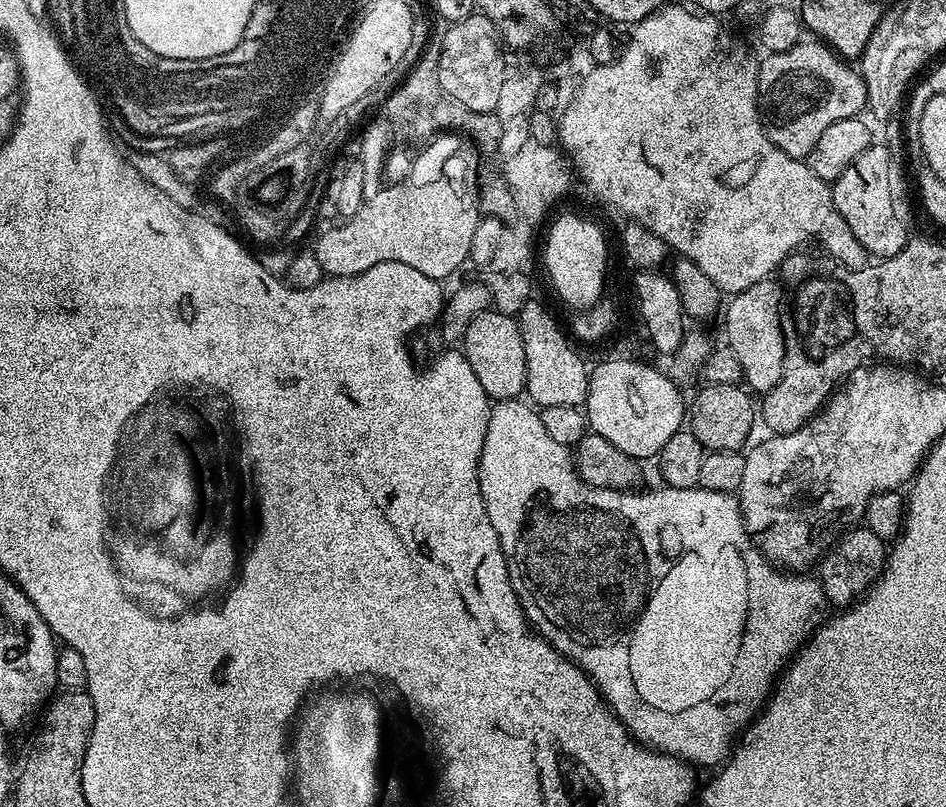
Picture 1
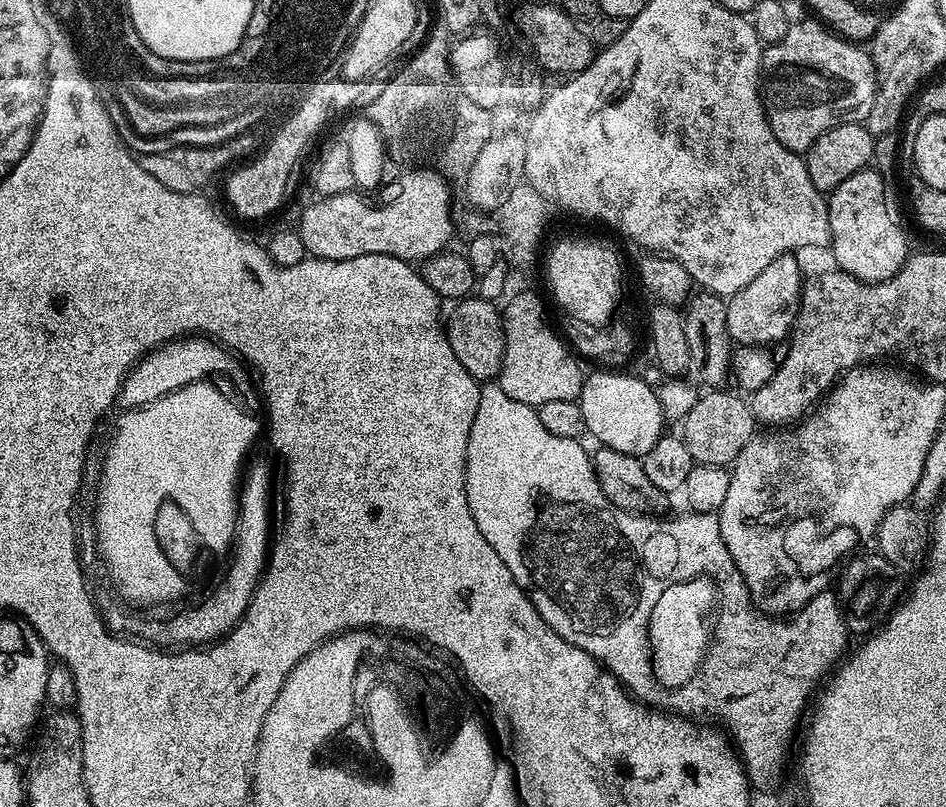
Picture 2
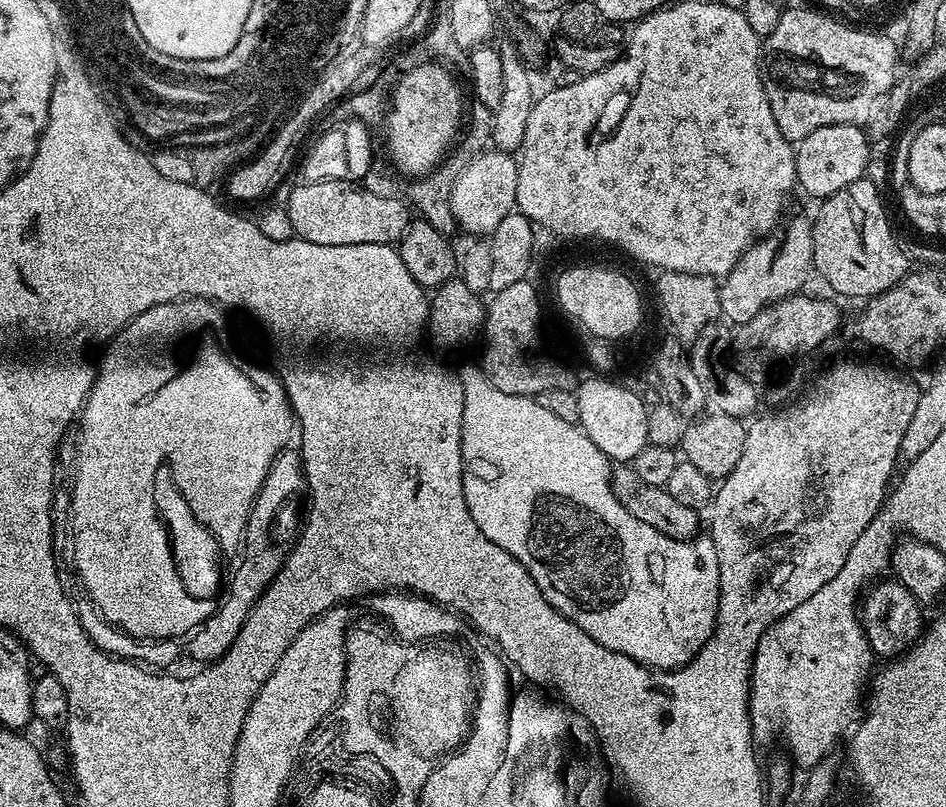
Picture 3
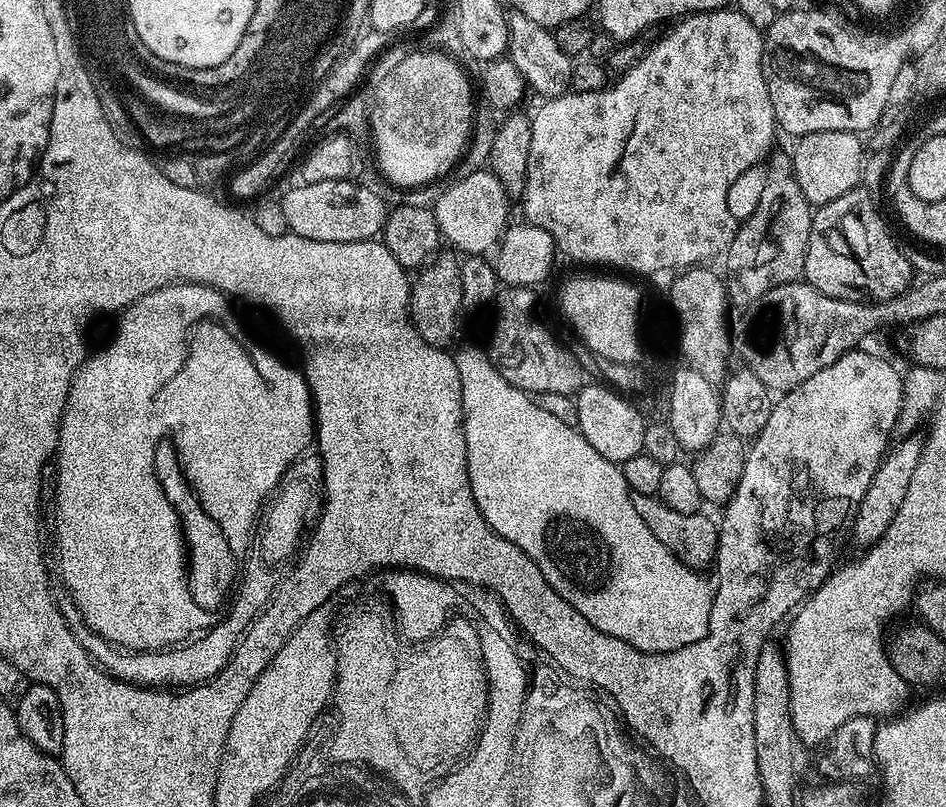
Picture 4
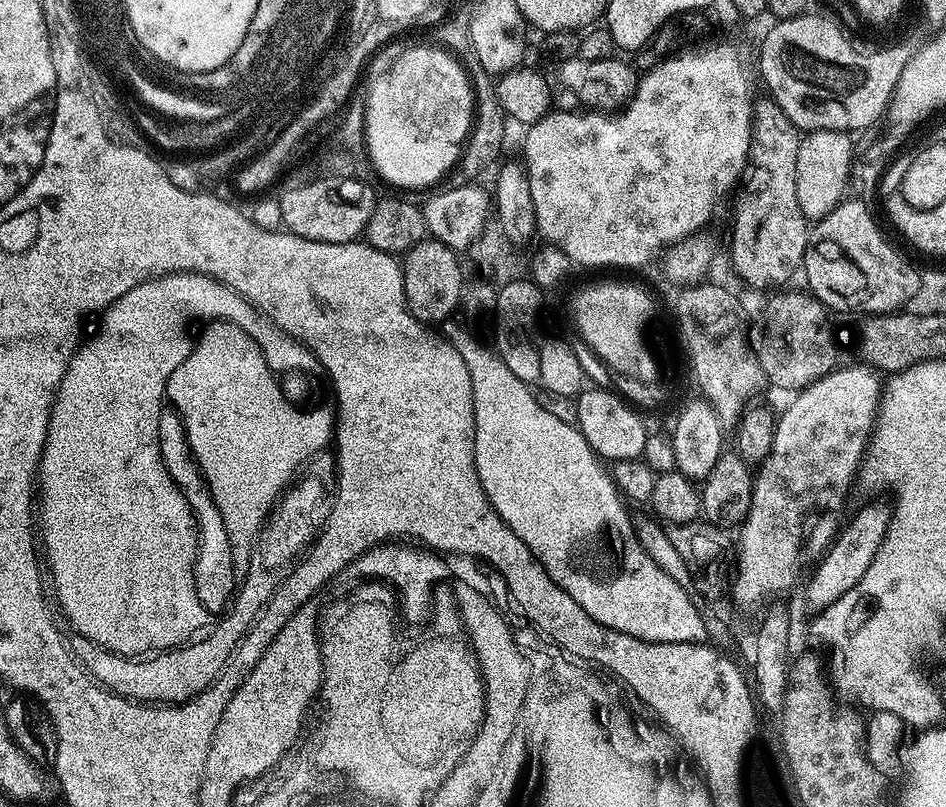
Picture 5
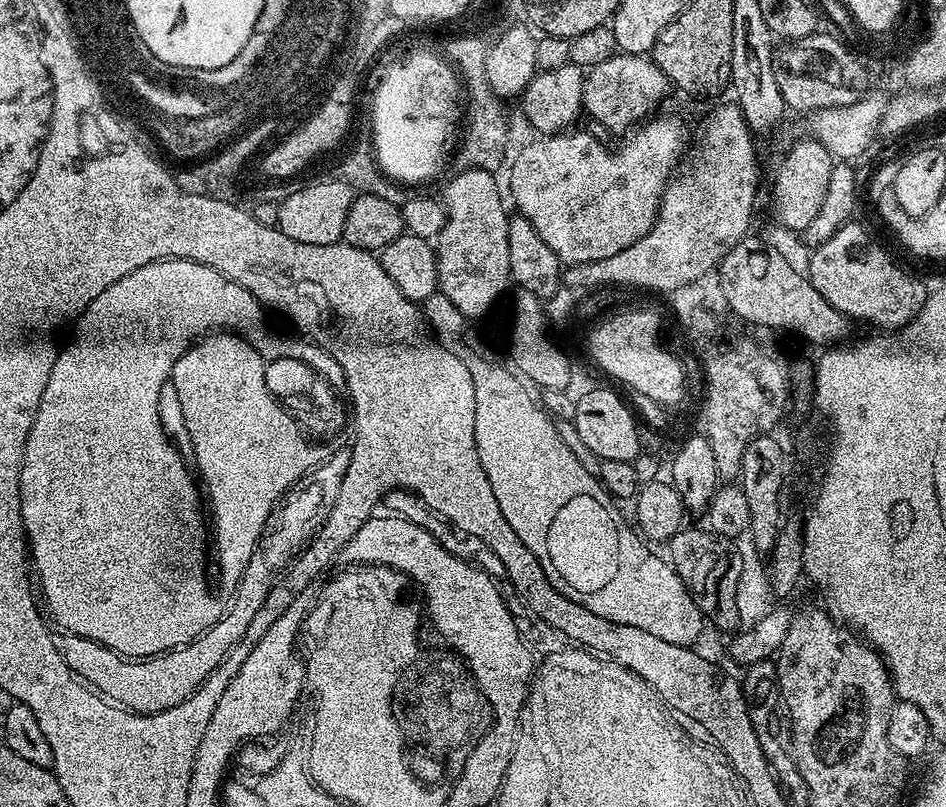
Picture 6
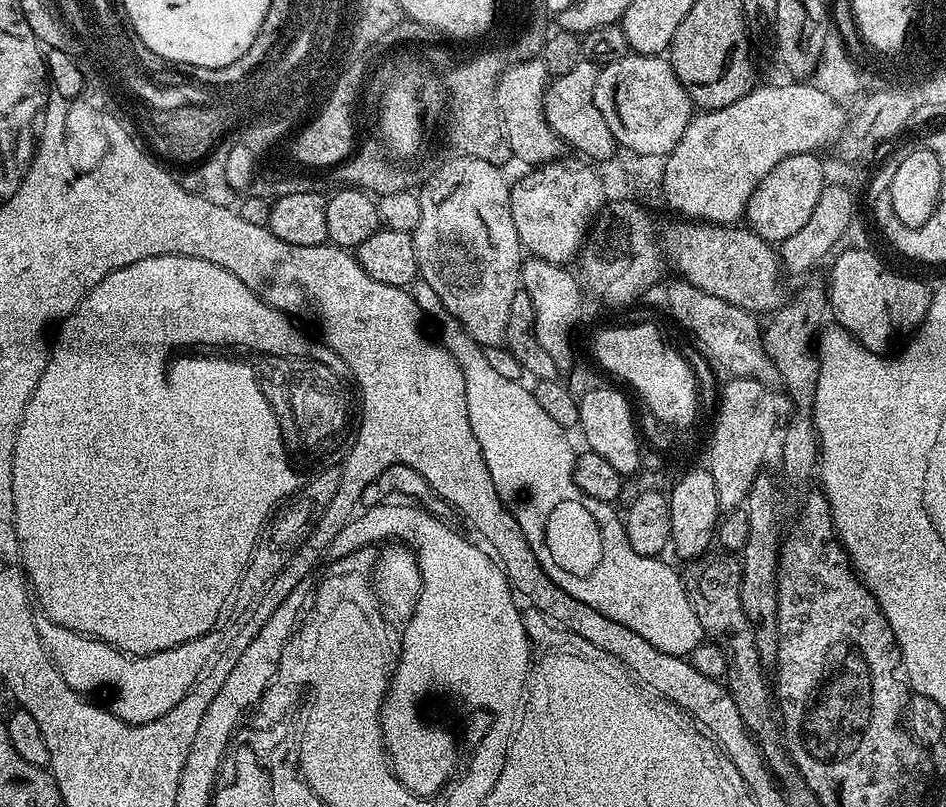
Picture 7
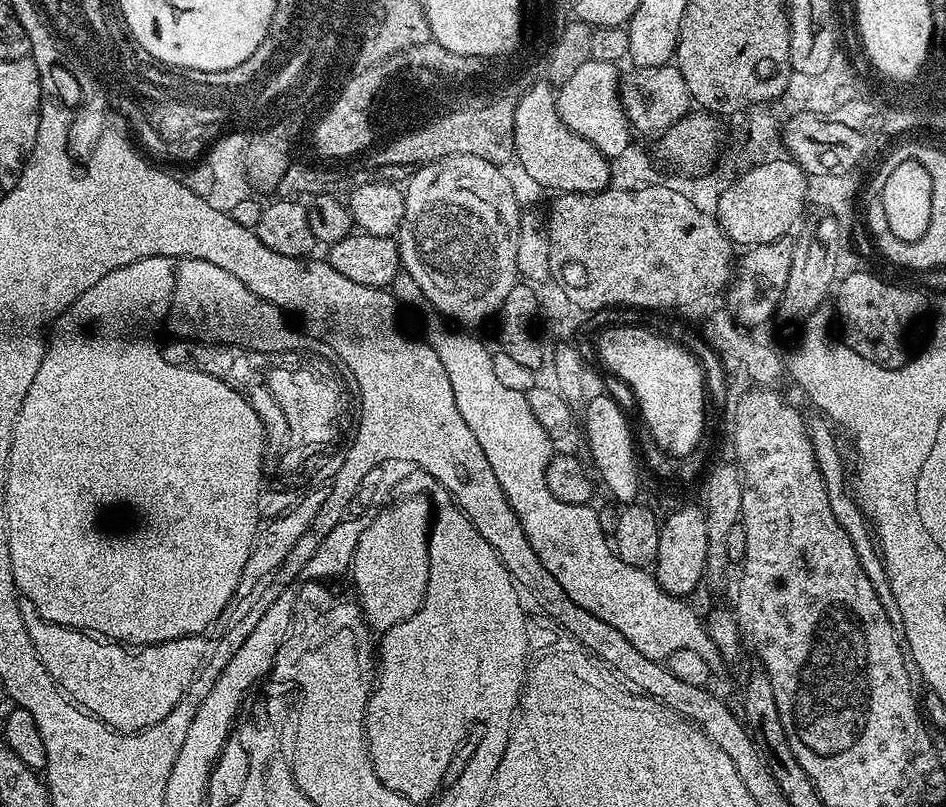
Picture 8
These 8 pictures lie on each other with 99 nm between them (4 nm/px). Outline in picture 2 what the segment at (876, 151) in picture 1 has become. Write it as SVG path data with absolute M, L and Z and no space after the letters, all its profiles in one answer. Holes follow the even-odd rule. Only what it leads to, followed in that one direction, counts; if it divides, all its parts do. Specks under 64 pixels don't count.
M869 166L850 174L827 197L832 235L830 253L836 259L835 267L867 284L894 278L910 255L908 240L884 201L884 180L874 168Z

